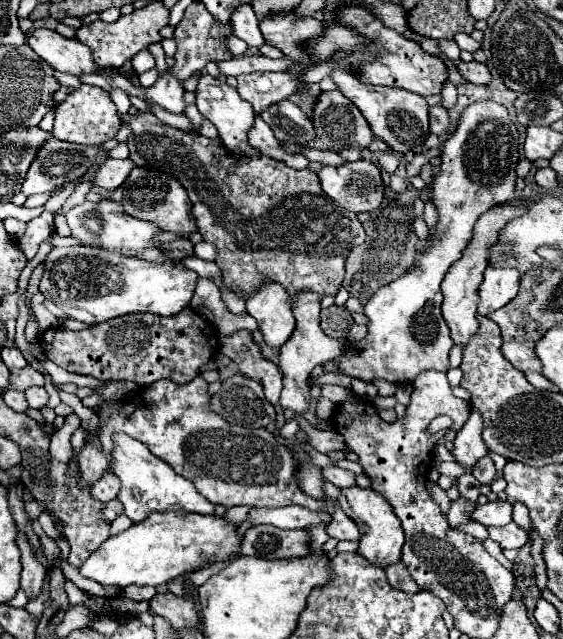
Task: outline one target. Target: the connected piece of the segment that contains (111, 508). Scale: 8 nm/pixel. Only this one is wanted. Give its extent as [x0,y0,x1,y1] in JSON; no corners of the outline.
[102,500,122,522]

